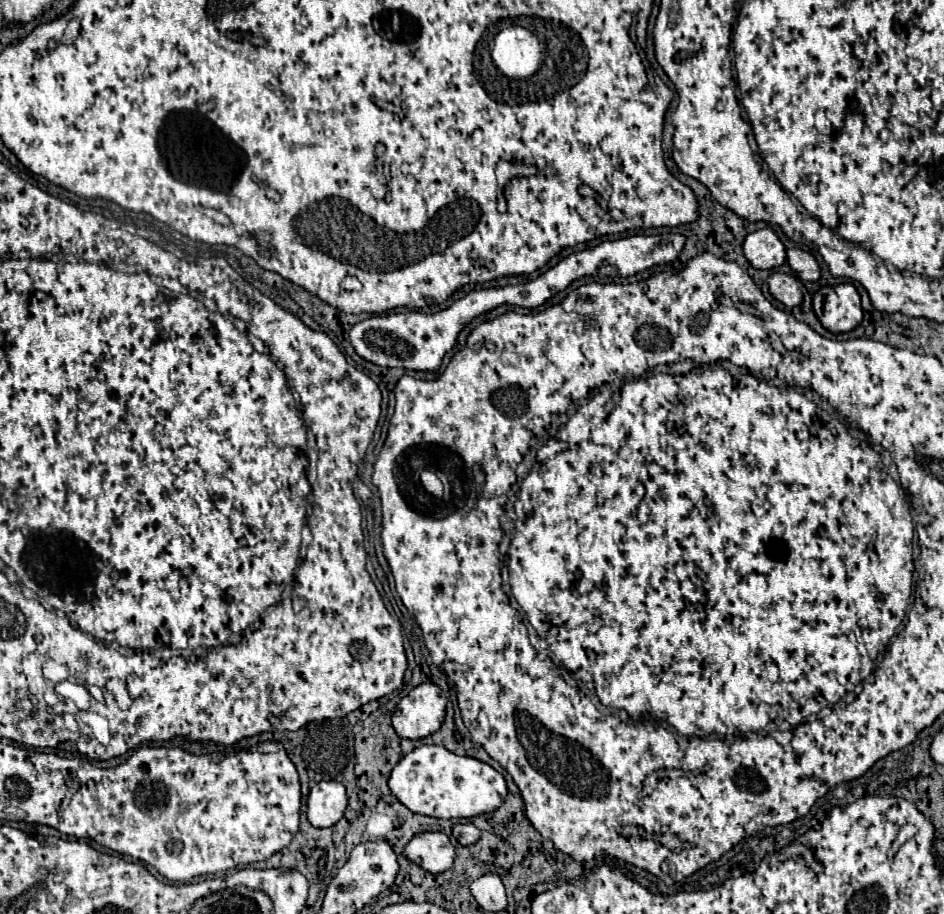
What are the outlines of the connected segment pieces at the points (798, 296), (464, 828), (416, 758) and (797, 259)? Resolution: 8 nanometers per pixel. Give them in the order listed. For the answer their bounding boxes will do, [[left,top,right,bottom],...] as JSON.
[[768,272,802,308],[452,822,480,846],[388,746,506,818],[788,248,820,282]]

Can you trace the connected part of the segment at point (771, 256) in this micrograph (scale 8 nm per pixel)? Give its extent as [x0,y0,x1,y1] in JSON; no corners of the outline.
[744,226,786,270]

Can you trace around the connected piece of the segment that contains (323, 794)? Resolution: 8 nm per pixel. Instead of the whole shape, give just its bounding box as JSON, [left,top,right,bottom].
[308,780,348,828]

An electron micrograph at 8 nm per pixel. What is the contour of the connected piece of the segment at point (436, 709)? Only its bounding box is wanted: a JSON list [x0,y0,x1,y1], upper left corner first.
[392,682,446,740]

